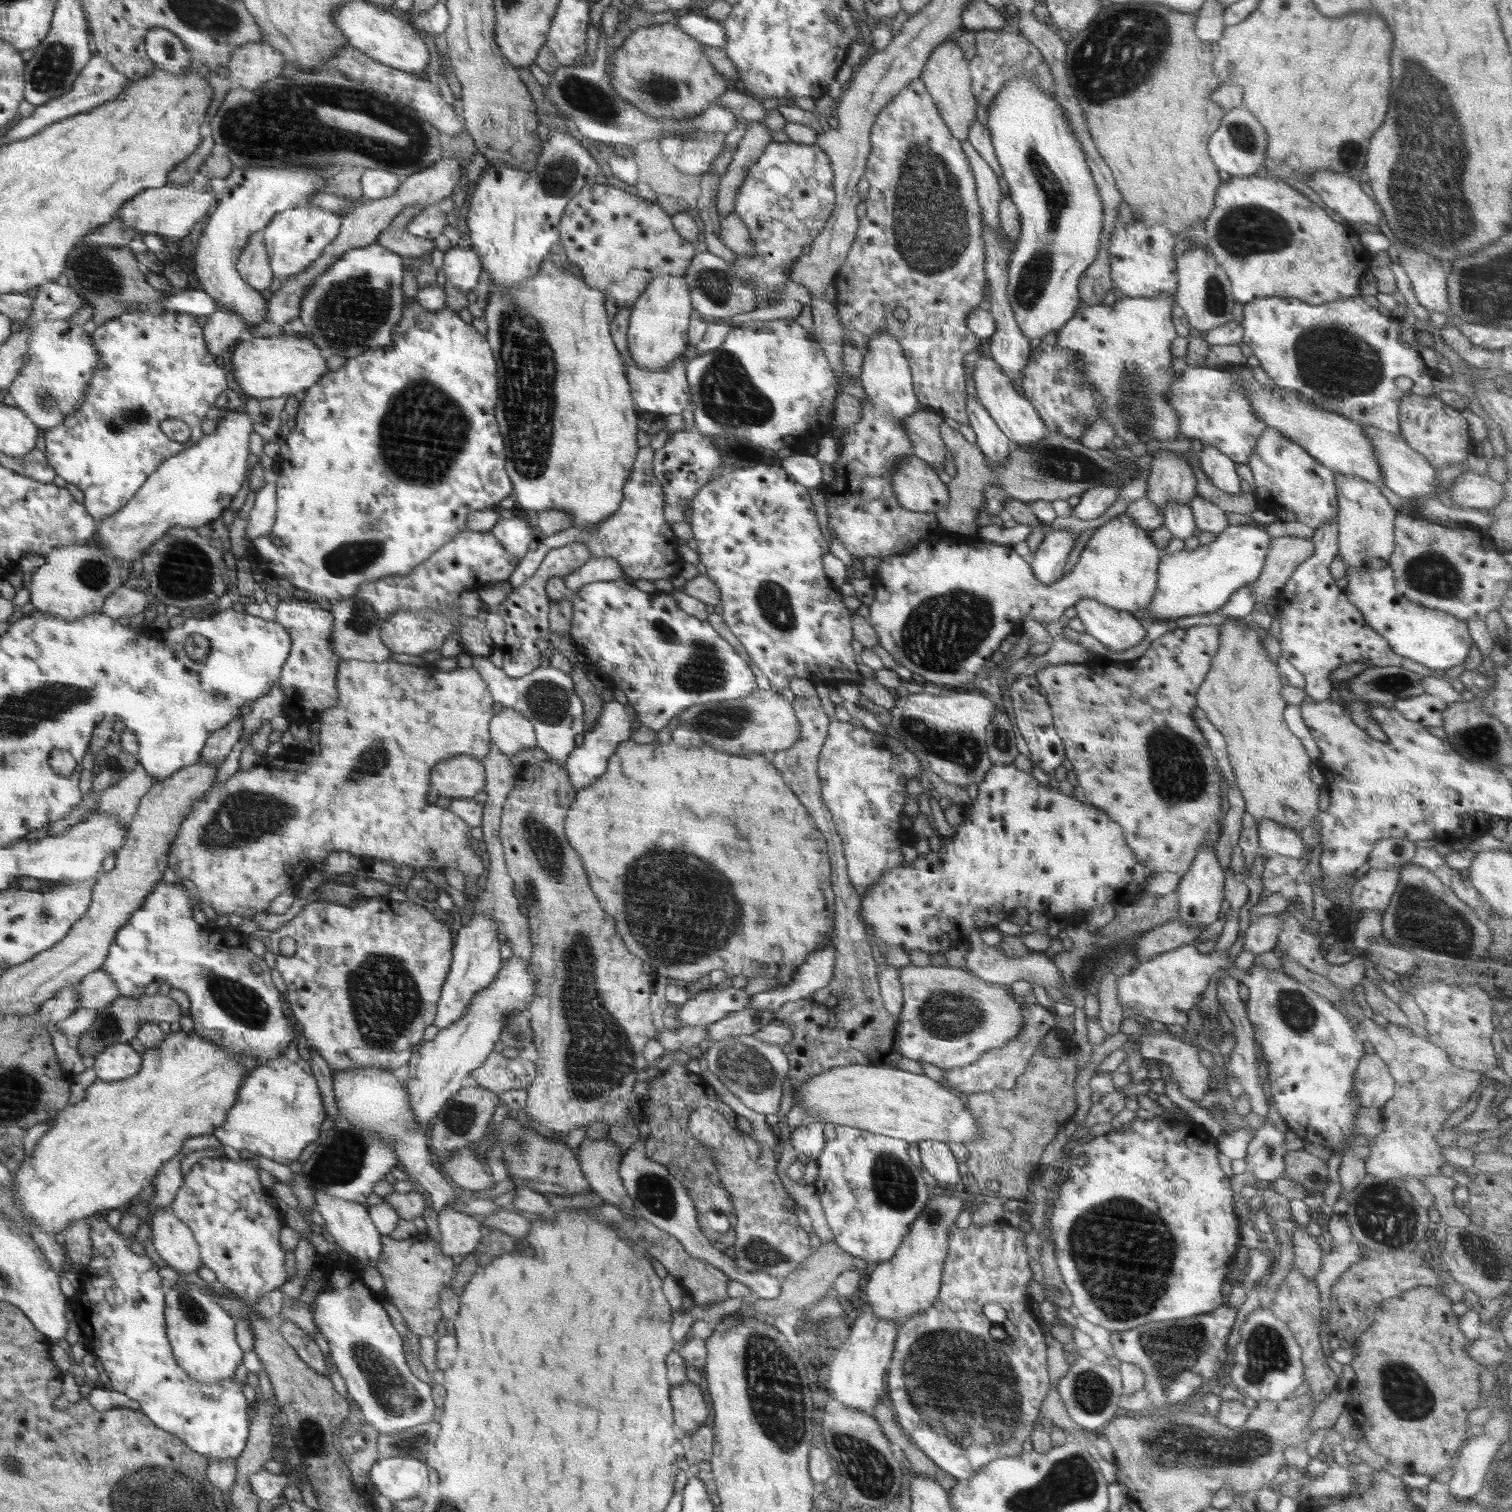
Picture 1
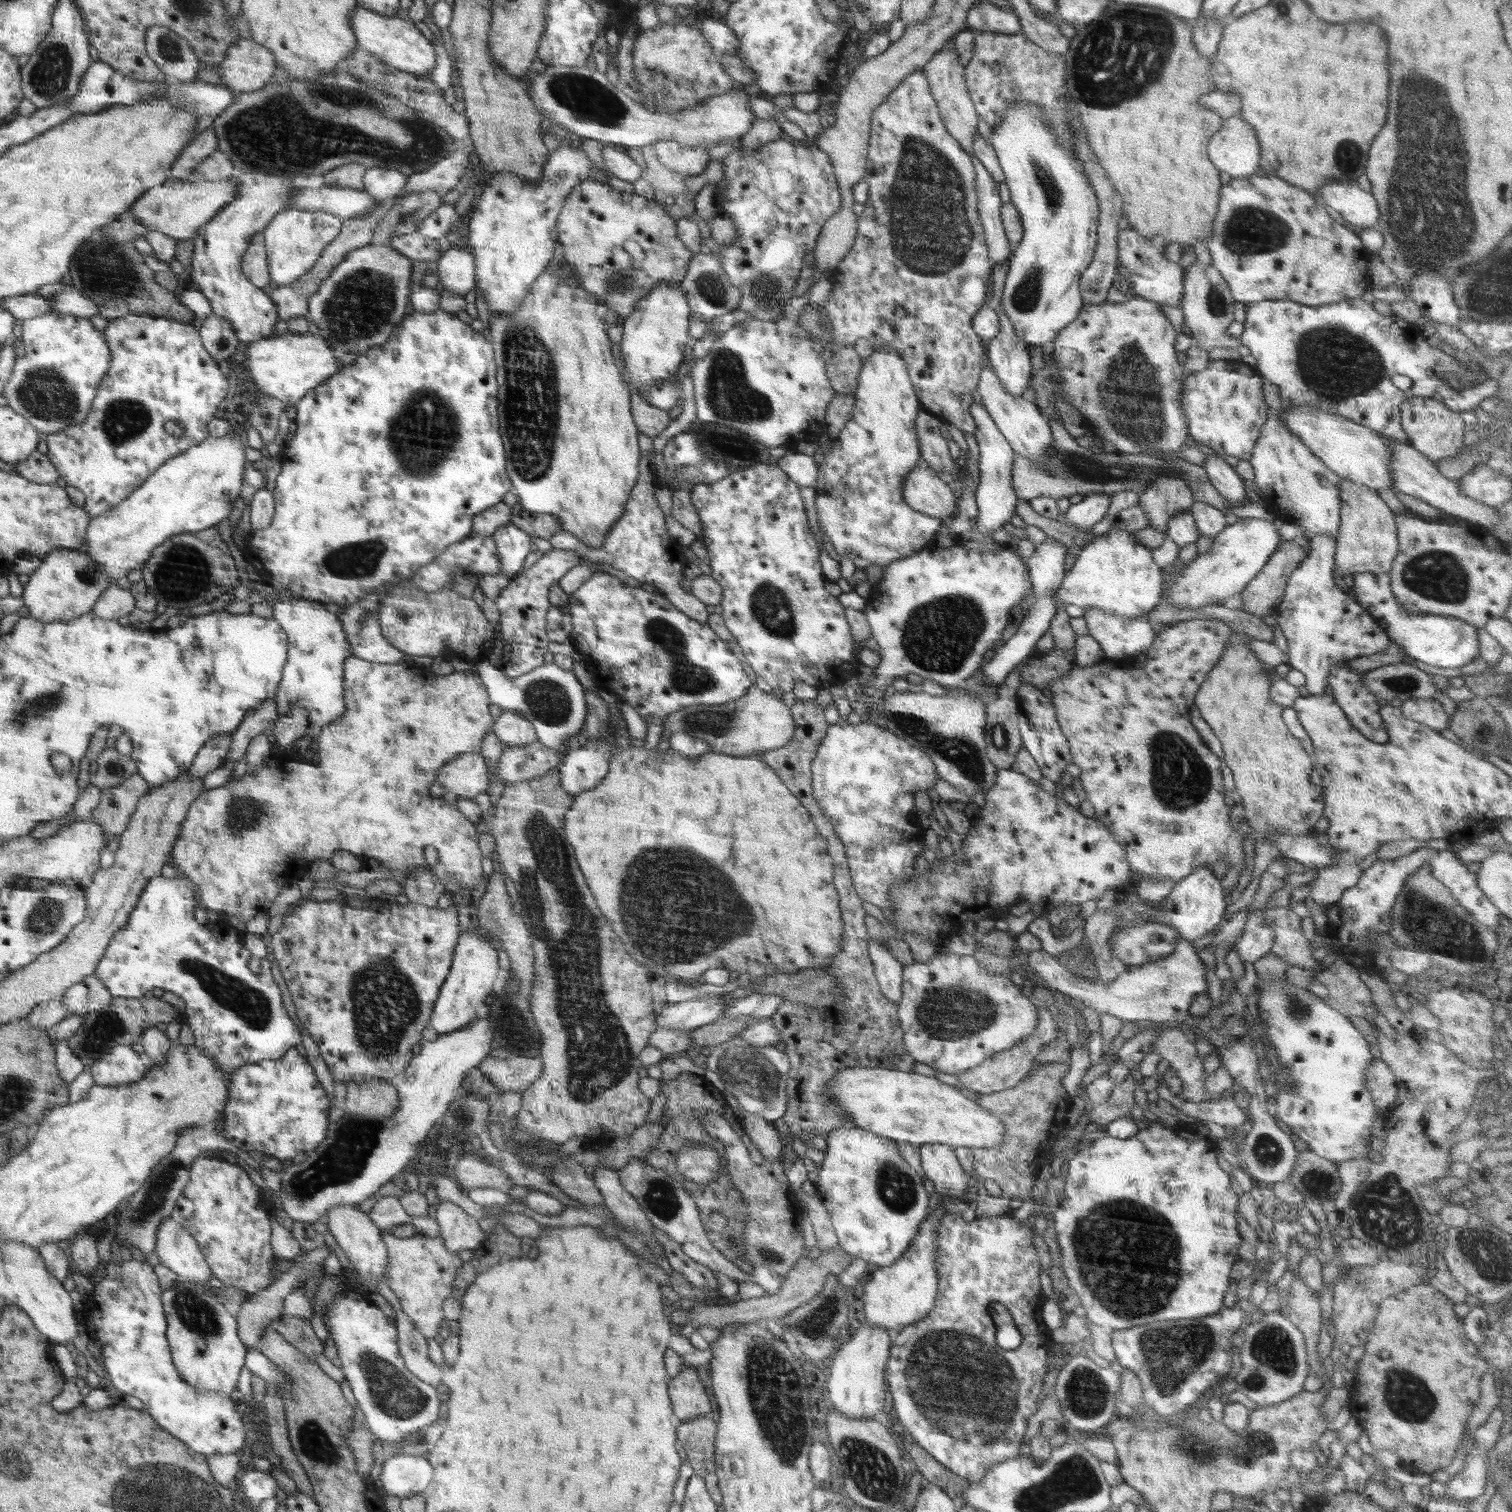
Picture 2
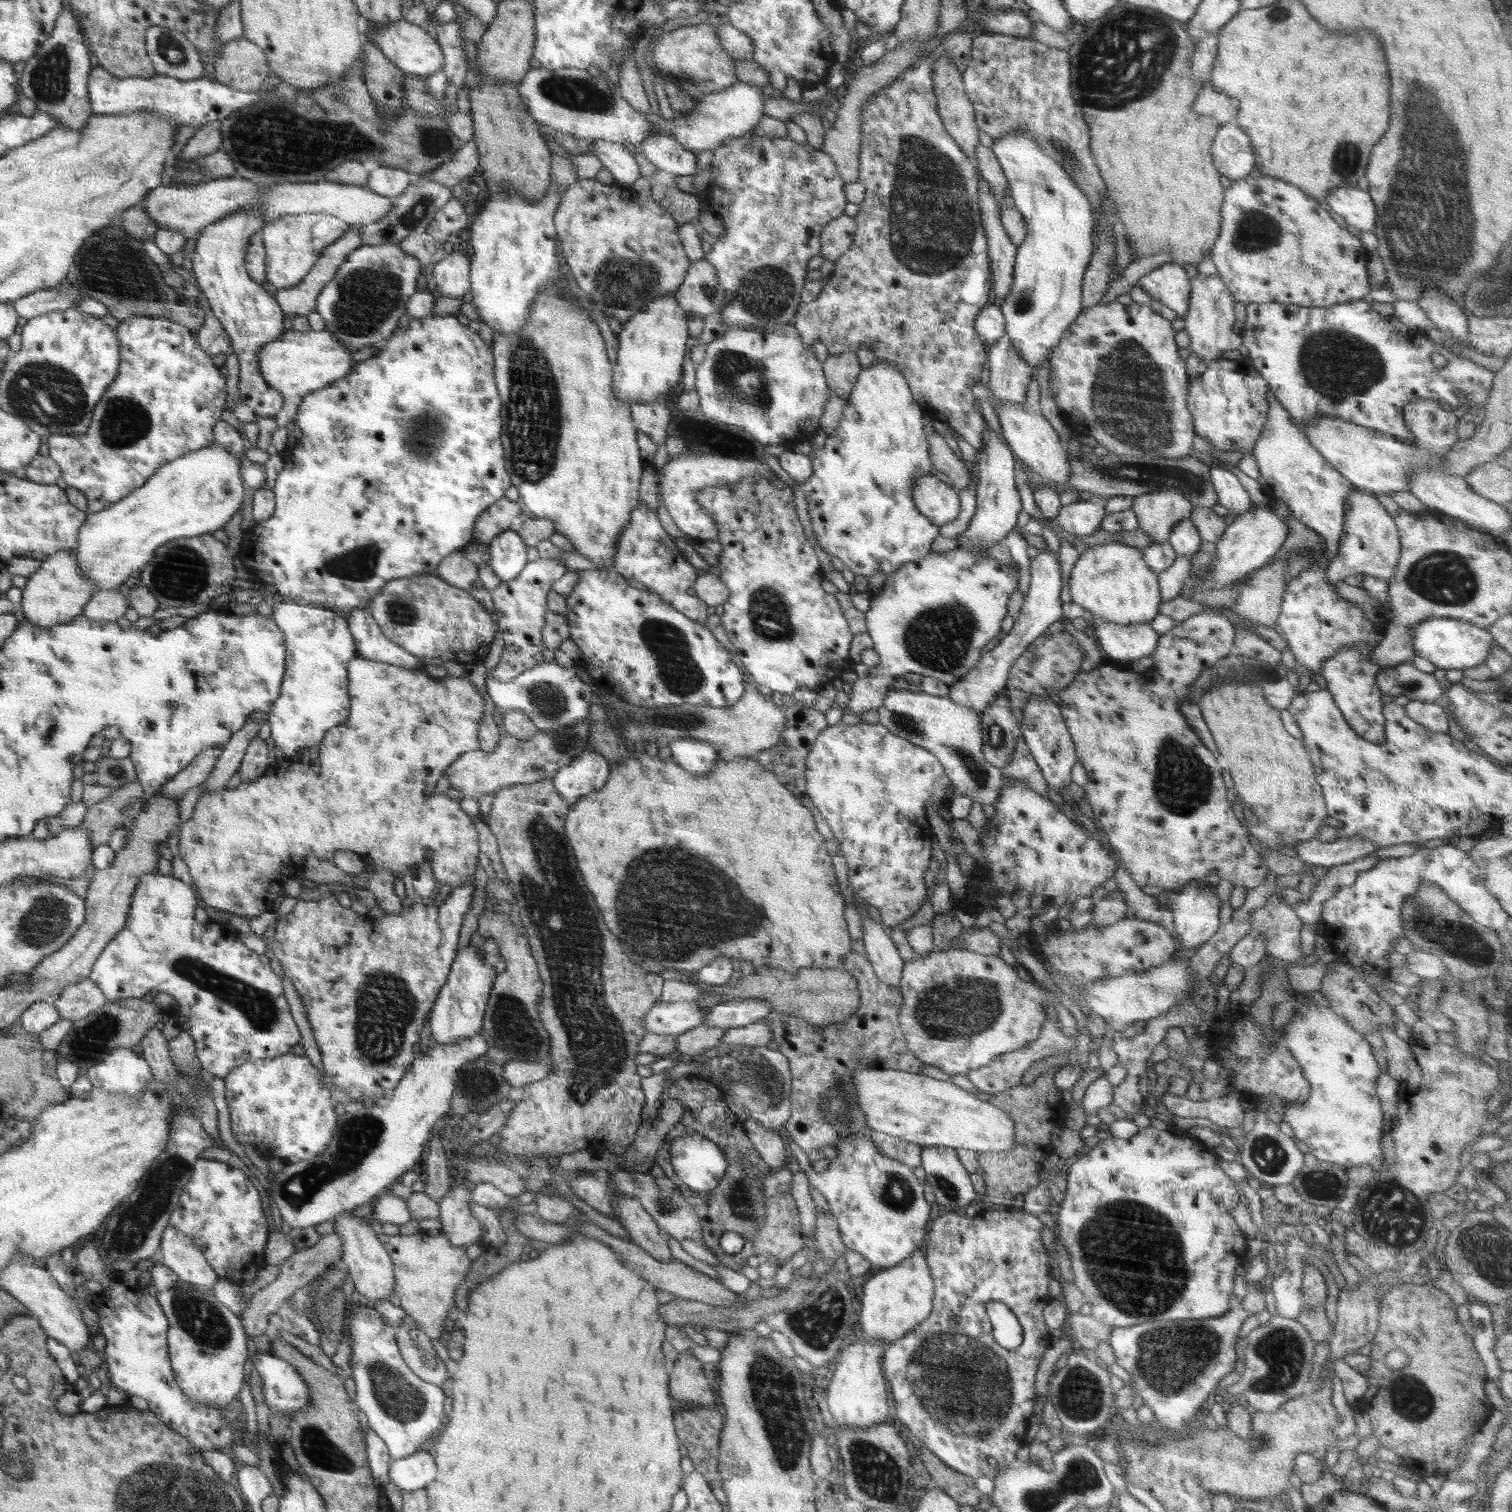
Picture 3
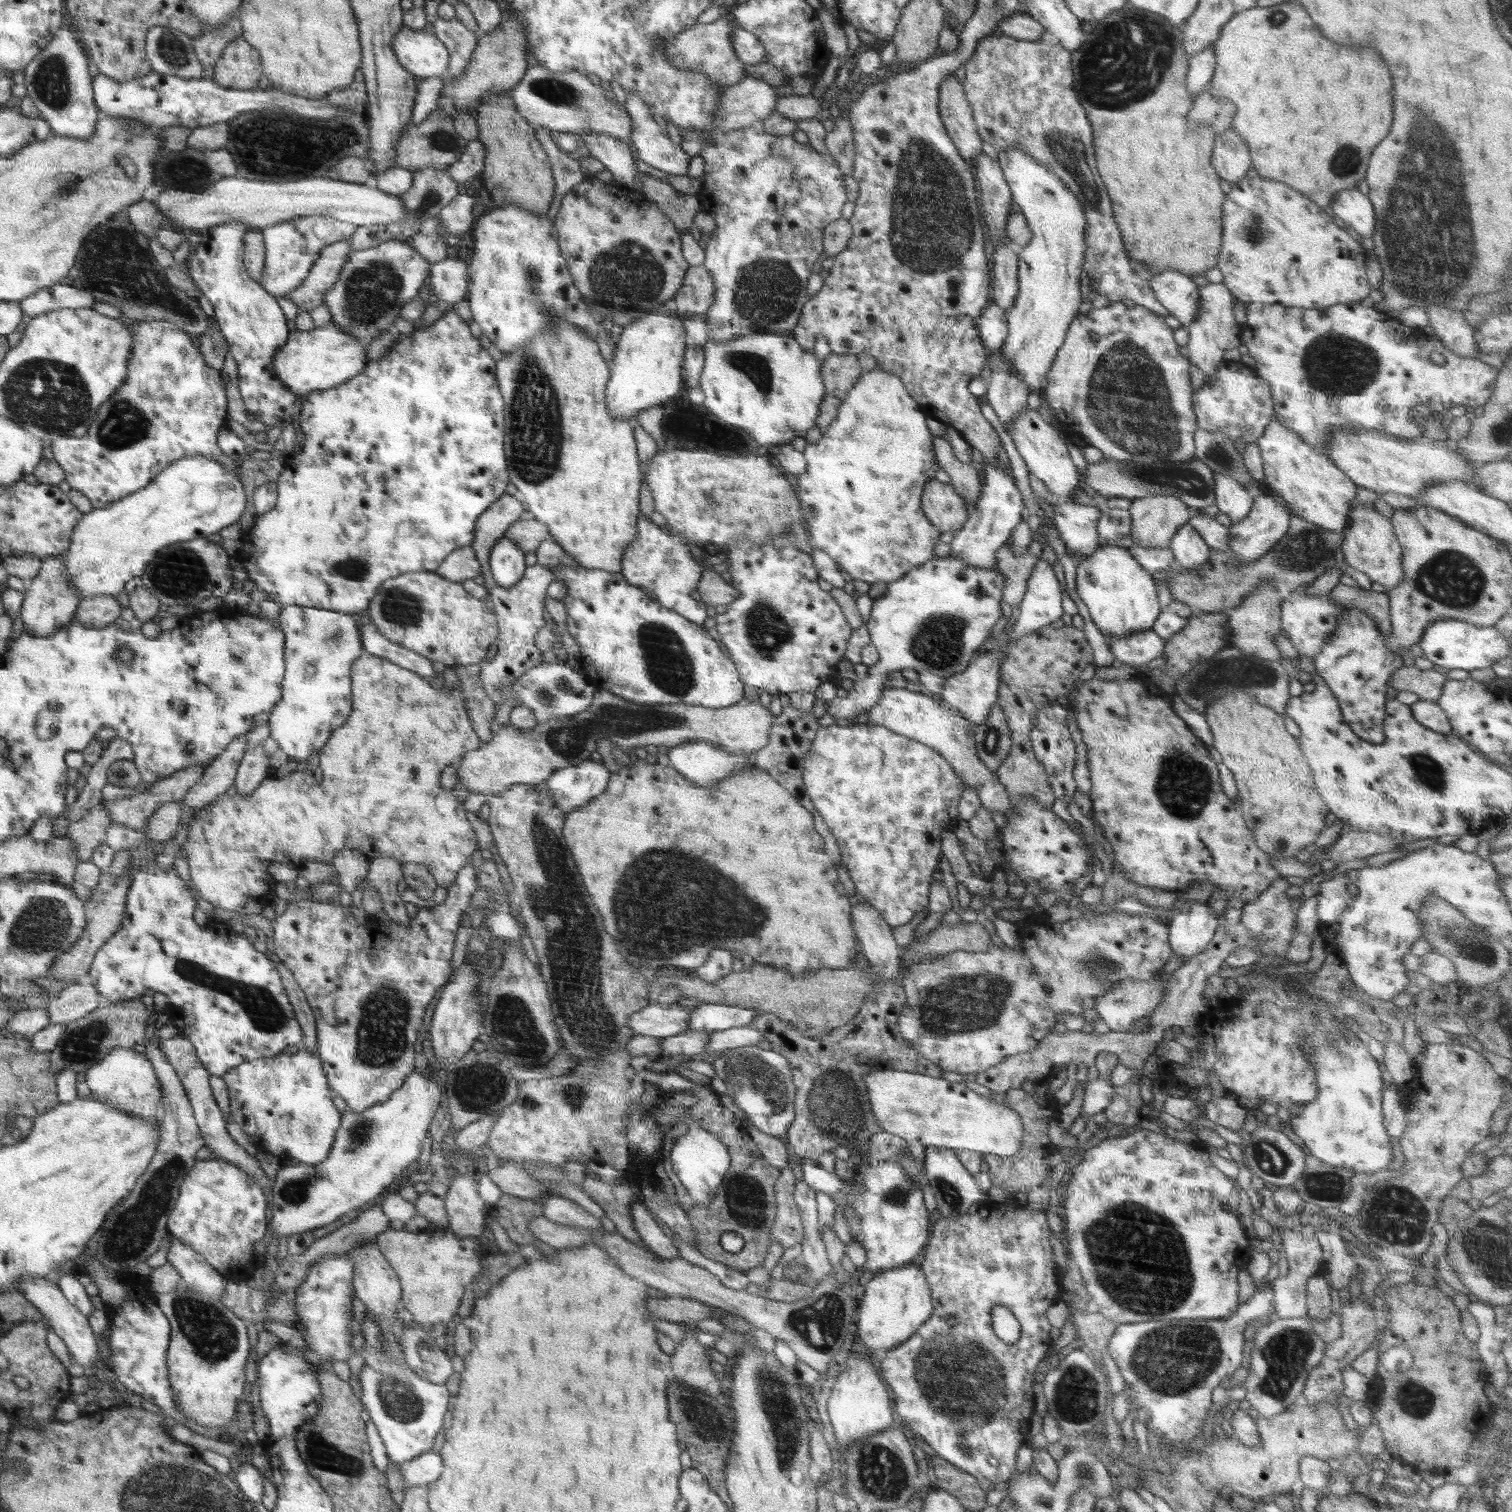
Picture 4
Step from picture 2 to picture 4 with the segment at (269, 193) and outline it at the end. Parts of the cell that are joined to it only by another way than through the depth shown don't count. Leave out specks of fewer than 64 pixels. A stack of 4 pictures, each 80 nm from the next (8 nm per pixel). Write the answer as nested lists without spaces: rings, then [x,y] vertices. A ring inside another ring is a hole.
[[[232,221],[200,230],[200,243],[189,255],[190,261],[186,261],[184,265],[188,267],[188,272],[198,285],[200,293],[205,294],[205,297],[210,300],[216,315],[217,326],[229,346],[229,354],[238,364],[238,388],[245,407],[248,411],[252,411],[254,421],[262,422],[270,427],[283,422],[285,427],[294,422],[294,417],[298,422],[306,397],[298,397],[290,393],[288,386],[275,375],[274,356],[287,343],[291,331],[288,329],[286,314],[278,298],[270,294],[247,272],[246,264],[244,264],[244,248],[245,234],[250,229],[252,228],[242,221]]]

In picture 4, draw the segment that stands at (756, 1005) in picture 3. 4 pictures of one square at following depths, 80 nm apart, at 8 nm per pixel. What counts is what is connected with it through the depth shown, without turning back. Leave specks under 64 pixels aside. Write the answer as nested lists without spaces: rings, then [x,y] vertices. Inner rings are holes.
[[[703,1003],[691,1008],[687,1030],[712,1033],[728,1027],[741,1027],[751,1024],[757,1015],[755,1010],[742,1005]]]

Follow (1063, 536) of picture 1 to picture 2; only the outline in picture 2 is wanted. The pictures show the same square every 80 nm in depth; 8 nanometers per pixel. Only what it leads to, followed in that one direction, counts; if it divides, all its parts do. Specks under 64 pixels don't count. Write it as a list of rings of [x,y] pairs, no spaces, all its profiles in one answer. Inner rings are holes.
[[[1047,538],[1043,543],[1036,544],[1034,553],[1026,562],[1033,586],[1032,603],[1028,604],[1030,611],[1028,617],[1024,617],[1019,624],[1018,631],[1006,643],[1000,643],[996,647],[996,653],[985,660],[980,668],[986,676],[986,685],[994,684],[996,688],[1003,683],[1009,672],[1019,663],[1022,663],[1036,647],[1036,642],[1043,636],[1050,626],[1051,620],[1056,614],[1054,593],[1065,577],[1064,560],[1067,548],[1063,543]]]

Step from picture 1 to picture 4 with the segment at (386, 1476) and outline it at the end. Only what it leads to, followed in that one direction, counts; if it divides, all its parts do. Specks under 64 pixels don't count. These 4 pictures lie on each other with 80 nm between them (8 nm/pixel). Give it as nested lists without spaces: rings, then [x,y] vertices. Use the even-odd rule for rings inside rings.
[[[423,1452],[408,1463],[398,1464],[407,1486],[429,1485],[443,1472],[443,1457],[438,1452]]]

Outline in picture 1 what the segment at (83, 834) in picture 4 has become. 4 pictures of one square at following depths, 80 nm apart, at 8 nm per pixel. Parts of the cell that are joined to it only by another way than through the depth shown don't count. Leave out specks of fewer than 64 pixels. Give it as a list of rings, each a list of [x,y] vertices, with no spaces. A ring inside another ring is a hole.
[[[138,763],[119,783],[100,792],[96,812],[102,816],[114,816],[124,828],[128,828],[143,797],[155,783],[155,777]]]

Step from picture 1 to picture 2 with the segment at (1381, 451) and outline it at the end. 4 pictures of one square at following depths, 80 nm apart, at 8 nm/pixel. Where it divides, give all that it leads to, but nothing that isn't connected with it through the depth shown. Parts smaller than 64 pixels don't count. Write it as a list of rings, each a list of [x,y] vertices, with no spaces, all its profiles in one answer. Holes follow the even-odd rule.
[[[1392,440],[1392,488],[1396,492],[1404,492],[1410,496],[1419,498],[1436,508],[1446,511],[1448,514],[1456,515],[1460,518],[1479,524],[1486,532],[1500,518],[1494,510],[1494,506],[1488,506],[1481,502],[1472,500],[1469,496],[1462,494],[1457,480],[1450,480],[1440,474],[1436,464],[1426,459],[1420,452],[1408,443],[1400,444]]]

